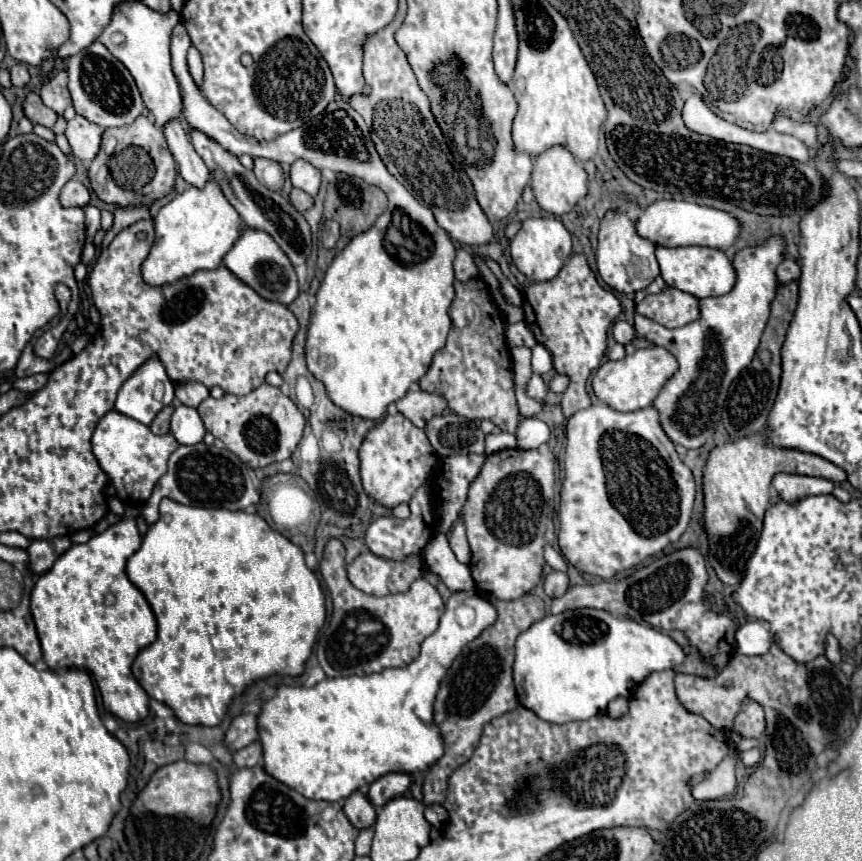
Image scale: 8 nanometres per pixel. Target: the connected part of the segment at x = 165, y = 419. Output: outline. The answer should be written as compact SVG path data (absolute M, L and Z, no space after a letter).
M167 407L167 409L161 409L155 417L155 421L149 425L149 429L155 433L155 435L165 435L169 433L169 417L173 413L173 407Z

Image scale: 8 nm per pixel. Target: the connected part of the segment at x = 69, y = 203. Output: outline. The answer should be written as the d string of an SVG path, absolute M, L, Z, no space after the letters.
M71 179L63 185L63 189L61 189L63 207L85 207L87 203L89 203L89 191L81 181Z

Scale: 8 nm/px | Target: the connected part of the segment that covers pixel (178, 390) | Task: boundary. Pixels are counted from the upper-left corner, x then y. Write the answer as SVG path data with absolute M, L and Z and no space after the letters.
M199 381L175 383L175 397L187 407L197 407L203 399L209 397L209 389Z

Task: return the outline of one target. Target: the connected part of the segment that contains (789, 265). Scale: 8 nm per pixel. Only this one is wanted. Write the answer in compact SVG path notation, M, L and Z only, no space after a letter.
M785 259L777 267L777 281L783 281L783 285L787 285L787 281L797 281L799 277L801 277L801 269L795 259Z

